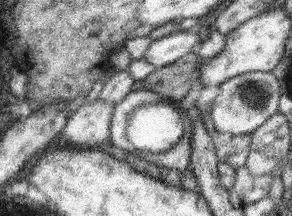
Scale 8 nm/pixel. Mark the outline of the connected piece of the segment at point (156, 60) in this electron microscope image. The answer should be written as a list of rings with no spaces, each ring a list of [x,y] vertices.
[[[178,29],[160,39],[152,40],[141,59],[155,68],[168,66],[181,56],[196,52],[200,43],[198,33],[191,32],[190,29]]]

